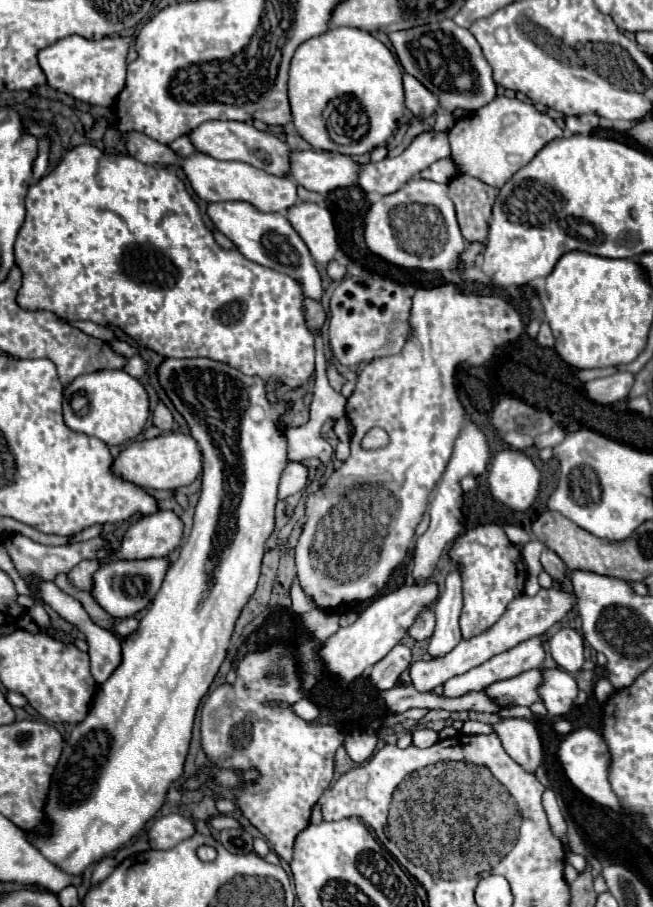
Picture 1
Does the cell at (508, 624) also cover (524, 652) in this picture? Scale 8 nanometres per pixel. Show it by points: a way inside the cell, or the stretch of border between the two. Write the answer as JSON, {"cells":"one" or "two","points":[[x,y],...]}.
{"cells":"two","points":[[484,662],[502,652],[506,652],[506,650],[510,650],[510,648],[514,648],[520,642],[525,642],[530,638],[541,637]]}

